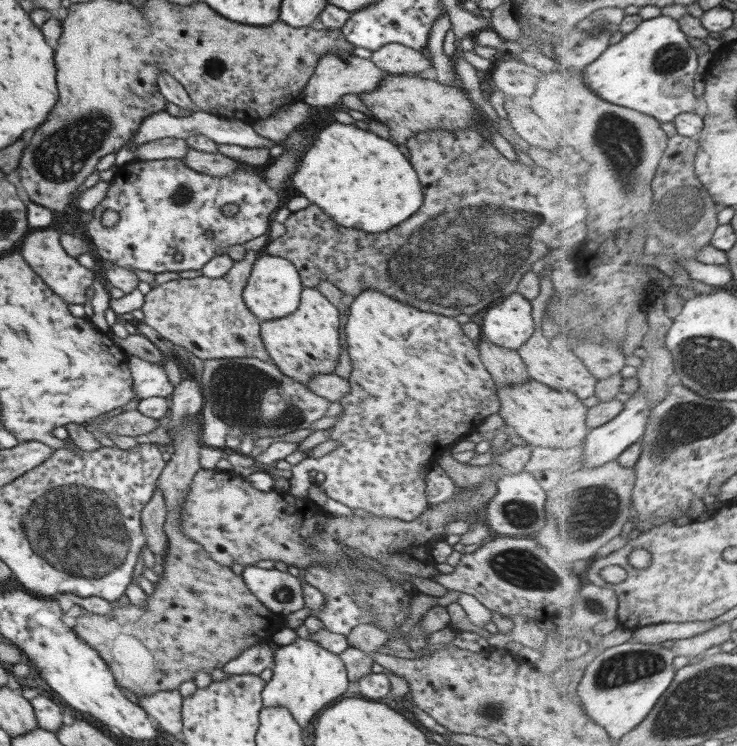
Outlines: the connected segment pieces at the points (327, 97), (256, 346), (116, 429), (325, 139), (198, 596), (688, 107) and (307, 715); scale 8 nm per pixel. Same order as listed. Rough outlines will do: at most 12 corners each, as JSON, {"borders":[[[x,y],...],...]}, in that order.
{"borders":[[[325,54],[301,101],[329,106],[373,90],[387,72],[352,54]],[[257,251],[219,278],[151,287],[141,322],[201,360],[269,363],[242,288]],[[136,408],[99,421],[95,435],[139,436],[158,421]],[[337,122],[291,176],[337,224],[382,233],[422,190],[397,145]],[[199,413],[168,436],[163,572],[143,605],[75,618],[136,696],[175,690],[281,620],[178,529]],[[659,15],[583,70],[601,98],[674,122],[697,52]],[[310,639],[277,646],[262,706],[302,729],[347,690],[343,661]]]}

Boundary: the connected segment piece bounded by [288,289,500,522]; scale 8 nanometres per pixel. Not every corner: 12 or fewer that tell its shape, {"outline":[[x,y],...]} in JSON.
{"outline":[[350,298],[341,445],[293,466],[409,522],[500,407],[453,317]]}

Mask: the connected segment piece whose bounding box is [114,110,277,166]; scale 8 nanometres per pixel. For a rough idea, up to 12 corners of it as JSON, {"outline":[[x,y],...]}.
{"outline":[[195,110],[146,116],[116,152],[115,165],[135,159],[142,144],[201,135],[215,144],[271,148],[251,124]]}

